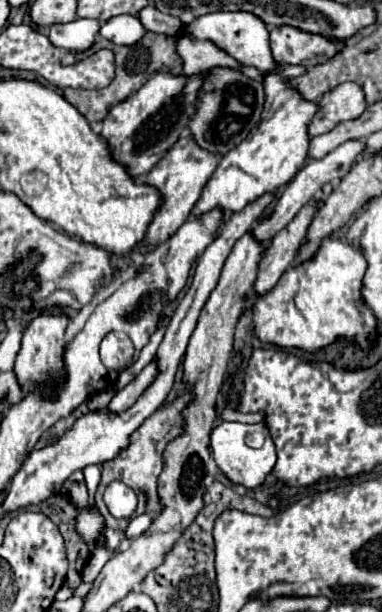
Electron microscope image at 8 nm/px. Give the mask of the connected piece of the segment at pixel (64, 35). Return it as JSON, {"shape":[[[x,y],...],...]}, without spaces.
{"shape":[[[76,19],[76,21],[70,21],[70,23],[50,25],[48,39],[60,49],[84,51],[84,49],[92,47],[94,35],[98,33],[98,29],[100,29],[100,21]]]}

